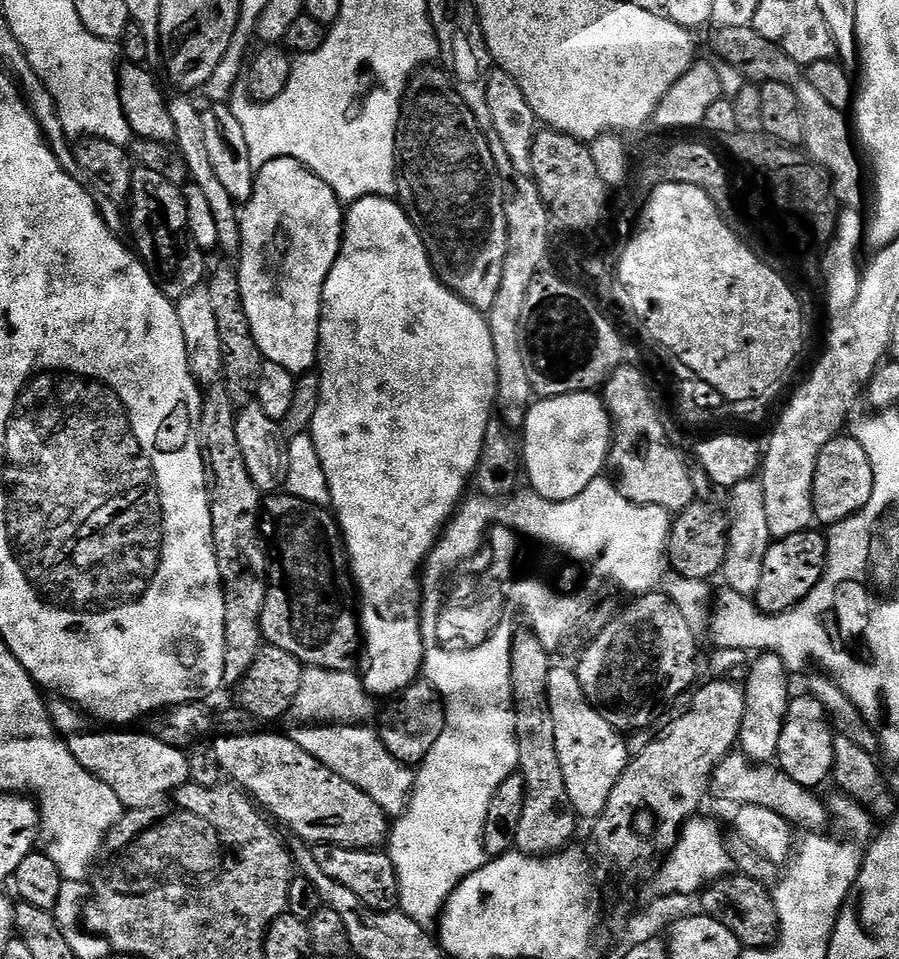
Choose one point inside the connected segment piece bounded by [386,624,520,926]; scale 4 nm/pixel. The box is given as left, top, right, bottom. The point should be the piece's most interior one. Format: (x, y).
(439, 841)

